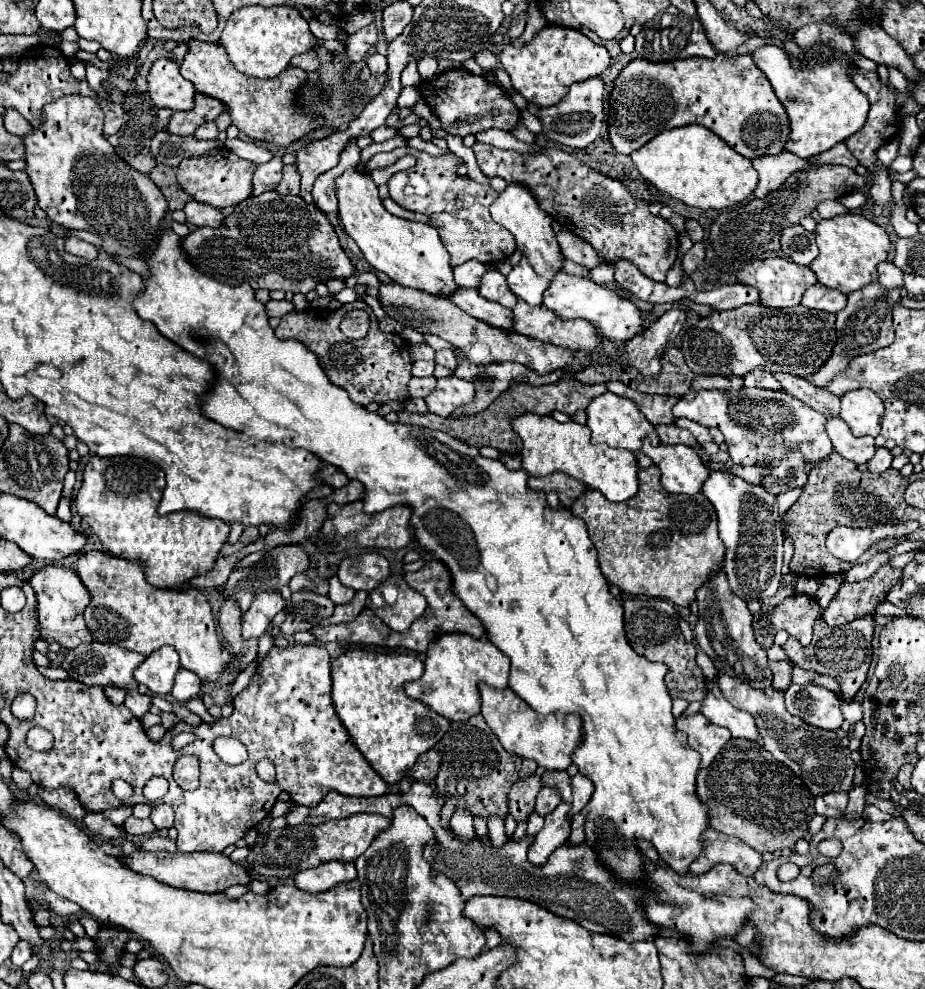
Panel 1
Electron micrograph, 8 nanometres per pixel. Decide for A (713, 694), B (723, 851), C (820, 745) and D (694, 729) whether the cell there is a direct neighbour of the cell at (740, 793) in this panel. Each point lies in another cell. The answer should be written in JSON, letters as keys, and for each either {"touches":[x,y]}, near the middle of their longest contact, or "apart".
{"A":{"touches":[746,738]},"B":{"touches":[737,838]},"C":{"touches":[788,768]},"D":{"touches":[717,755]}}

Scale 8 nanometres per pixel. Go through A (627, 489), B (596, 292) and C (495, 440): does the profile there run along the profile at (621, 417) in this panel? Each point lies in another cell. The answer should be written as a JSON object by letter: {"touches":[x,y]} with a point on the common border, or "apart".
{"A":{"touches":[605,443]},"B":"apart","C":{"touches":[594,398]}}

